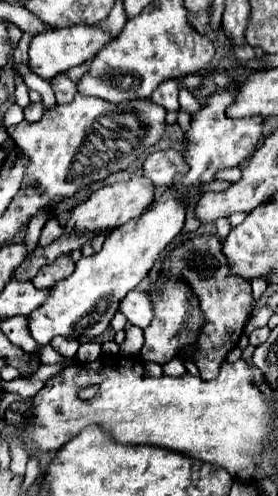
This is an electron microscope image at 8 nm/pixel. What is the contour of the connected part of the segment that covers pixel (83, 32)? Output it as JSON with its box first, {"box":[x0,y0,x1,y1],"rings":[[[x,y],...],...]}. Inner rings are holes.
{"box":[28,25,112,79],"rings":[[[72,25],[72,27],[66,27],[66,29],[40,33],[40,35],[34,35],[32,41],[30,41],[28,67],[36,75],[40,75],[44,79],[50,79],[60,71],[68,71],[70,67],[82,65],[86,59],[94,57],[108,41],[112,41],[112,35],[108,35],[108,33],[100,31],[100,29],[94,29],[90,25]]]}

